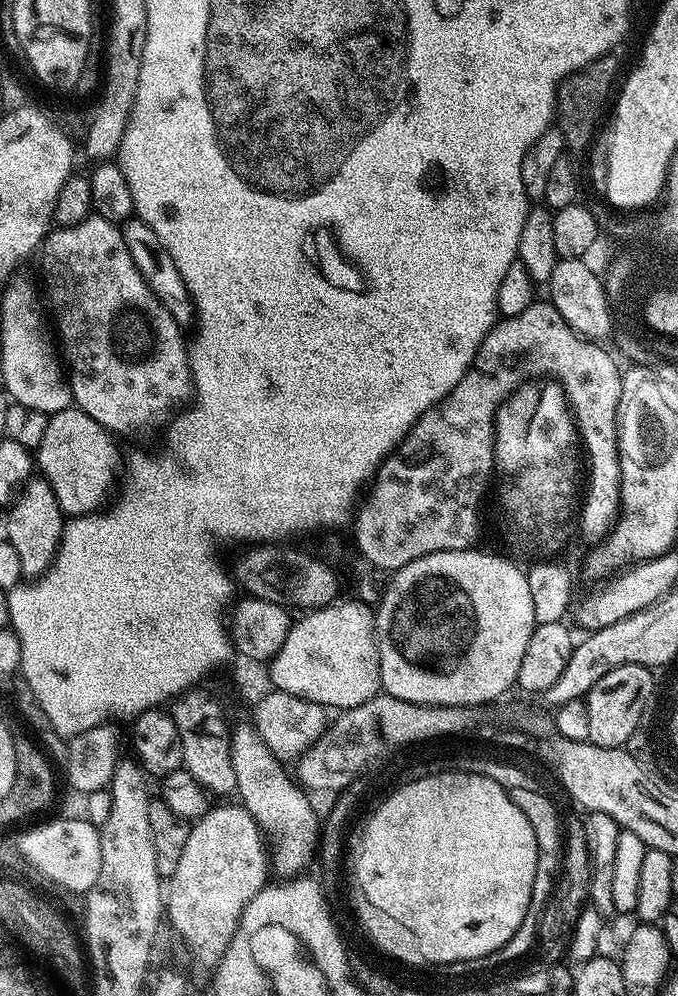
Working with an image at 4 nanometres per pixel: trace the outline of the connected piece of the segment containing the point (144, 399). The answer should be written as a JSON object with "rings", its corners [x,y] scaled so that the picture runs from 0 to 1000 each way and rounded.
{"rings":[[[137,215],[115,223],[115,227],[78,228],[56,250],[58,257],[63,296],[80,322],[111,409],[133,416],[139,424],[167,436],[206,434],[233,425],[252,410],[285,397],[280,349],[276,344],[271,346],[268,327],[230,298],[204,267],[198,267],[198,259],[192,259],[192,251],[186,251],[181,232],[173,226]]]}

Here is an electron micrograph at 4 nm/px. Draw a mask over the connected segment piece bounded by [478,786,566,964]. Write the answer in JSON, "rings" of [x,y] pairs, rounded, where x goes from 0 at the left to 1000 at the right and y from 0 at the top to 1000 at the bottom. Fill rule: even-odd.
{"rings":[[[789,789],[785,792],[754,792],[752,795],[758,809],[764,809],[764,813],[770,813],[770,817],[776,817],[776,822],[780,823],[782,829],[788,833],[788,845],[794,849],[794,855],[801,859],[794,865],[791,877],[788,878],[785,905],[776,914],[776,922],[770,922],[770,930],[764,930],[761,937],[740,951],[723,957],[726,964],[717,963],[715,960],[705,962],[708,968],[732,968],[732,964],[749,964],[749,960],[761,960],[761,956],[773,956],[774,953],[779,953],[780,944],[792,940],[791,936],[795,930],[796,919],[799,919],[799,912],[804,906],[808,905],[810,900],[816,899],[817,885],[823,880],[822,868],[829,863],[827,856],[832,853],[835,835],[829,830],[829,819],[826,823],[826,815],[820,812],[819,805],[805,796],[796,795],[796,793],[795,790]]]}

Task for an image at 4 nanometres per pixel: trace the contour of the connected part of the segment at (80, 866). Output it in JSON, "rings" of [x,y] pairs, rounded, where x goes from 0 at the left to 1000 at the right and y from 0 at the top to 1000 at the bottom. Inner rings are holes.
{"rings":[[[81,821],[72,827],[59,827],[31,837],[27,852],[44,869],[63,872],[63,876],[99,888],[111,898],[131,896],[136,893],[136,884],[145,884],[145,878],[150,873],[147,832],[128,823]]]}

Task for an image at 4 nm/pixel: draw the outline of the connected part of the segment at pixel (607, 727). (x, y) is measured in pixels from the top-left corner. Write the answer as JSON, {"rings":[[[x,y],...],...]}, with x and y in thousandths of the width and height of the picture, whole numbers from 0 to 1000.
{"rings":[[[940,667],[907,670],[878,686],[863,702],[869,718],[869,746],[895,751],[919,750],[945,728],[945,721],[965,689],[963,674]]]}

